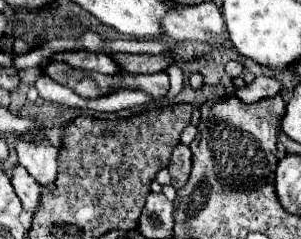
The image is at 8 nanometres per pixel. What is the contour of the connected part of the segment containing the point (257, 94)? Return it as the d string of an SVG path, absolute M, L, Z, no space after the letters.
M260 75L260 77L254 79L254 83L242 87L242 89L236 89L234 95L240 97L244 103L256 103L256 101L260 101L260 99L278 95L282 89L284 89L282 81L278 81L278 79L274 79L274 77Z

